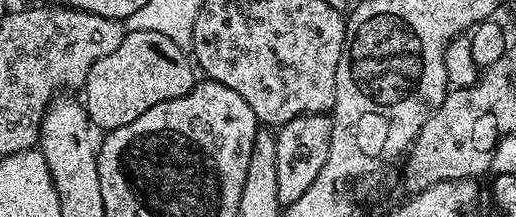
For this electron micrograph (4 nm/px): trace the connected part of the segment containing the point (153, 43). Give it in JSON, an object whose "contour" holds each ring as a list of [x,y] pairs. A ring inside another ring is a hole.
{"contour":[[[153,30],[127,32],[121,46],[117,46],[113,54],[105,54],[105,58],[89,70],[85,85],[87,117],[99,130],[129,126],[129,122],[133,122],[133,118],[141,118],[145,110],[169,98],[181,98],[181,94],[185,94],[195,83],[196,69],[188,53],[179,48],[173,38]]]}

